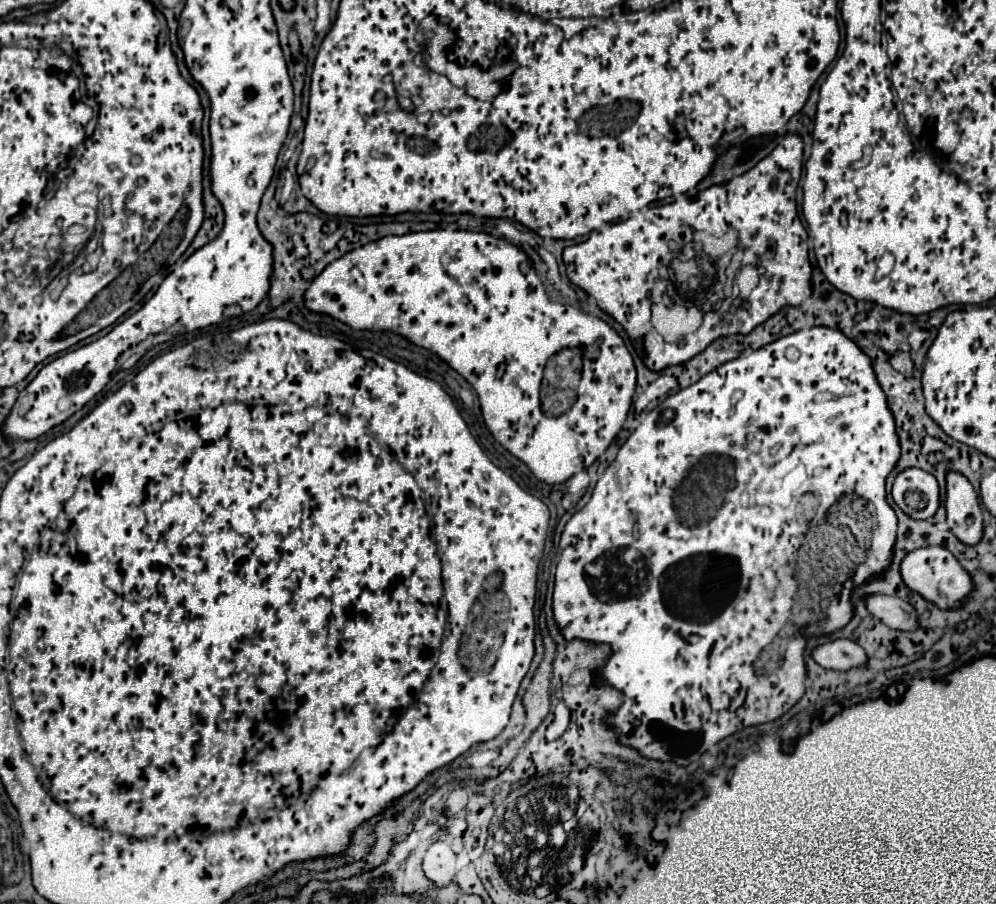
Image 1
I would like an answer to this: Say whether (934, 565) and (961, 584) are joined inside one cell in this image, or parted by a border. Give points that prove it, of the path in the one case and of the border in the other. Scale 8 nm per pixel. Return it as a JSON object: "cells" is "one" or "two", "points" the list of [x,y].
{"cells":"one","points":[[950,572]]}

